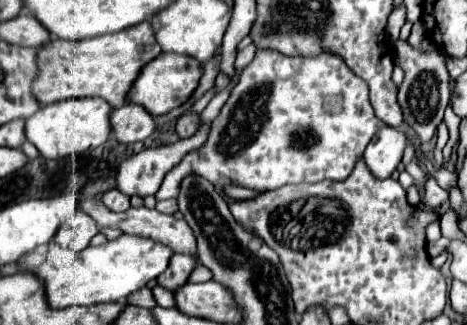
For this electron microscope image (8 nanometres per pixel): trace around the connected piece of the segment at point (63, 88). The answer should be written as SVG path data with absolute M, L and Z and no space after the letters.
M148 20L130 26L122 32L104 34L96 38L86 38L78 42L52 38L50 44L44 44L38 52L38 76L32 84L32 94L38 104L52 104L68 98L88 98L100 96L112 108L126 104L126 94L132 88L142 66L154 60L162 50L154 40L154 32Z

